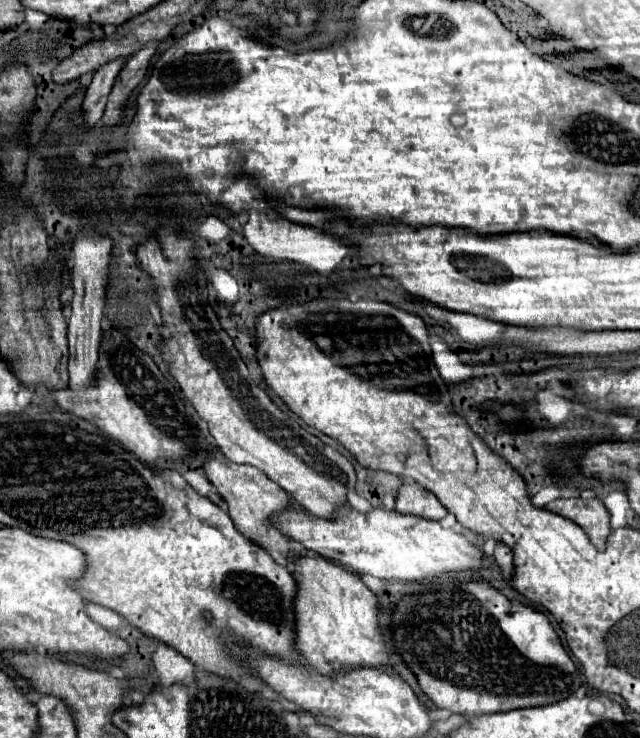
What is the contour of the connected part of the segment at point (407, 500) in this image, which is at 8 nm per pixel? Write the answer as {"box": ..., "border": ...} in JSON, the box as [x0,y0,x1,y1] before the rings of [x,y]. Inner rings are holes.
{"box":[396,484,448,520],"border":[[[402,484],[396,498],[396,512],[400,514],[416,514],[430,520],[440,520],[448,514],[448,510],[440,504],[440,500],[420,484]]]}

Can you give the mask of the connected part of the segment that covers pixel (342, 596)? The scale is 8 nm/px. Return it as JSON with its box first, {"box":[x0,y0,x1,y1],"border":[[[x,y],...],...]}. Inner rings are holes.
{"box":[290,554,388,676],"border":[[[304,554],[300,556],[300,564],[290,564],[290,568],[298,584],[294,612],[296,612],[296,648],[300,648],[302,660],[326,676],[334,676],[334,672],[342,672],[354,666],[388,668],[388,656],[384,652],[384,638],[378,630],[378,600],[362,584],[362,580],[356,574],[348,572],[344,566],[332,560],[326,560],[322,556]]]}

